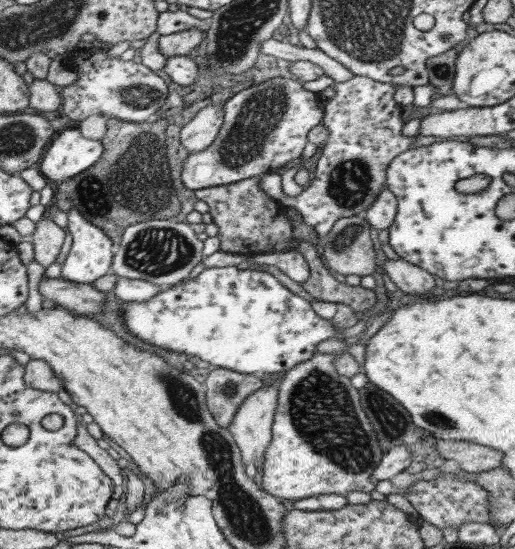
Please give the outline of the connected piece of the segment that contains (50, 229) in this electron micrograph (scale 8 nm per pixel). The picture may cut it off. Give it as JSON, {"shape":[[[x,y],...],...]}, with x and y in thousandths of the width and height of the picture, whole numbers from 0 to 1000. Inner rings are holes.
{"shape":[[[76,399],[58,430],[66,474],[85,488],[99,483],[115,464],[124,432],[126,421],[99,399]]]}

